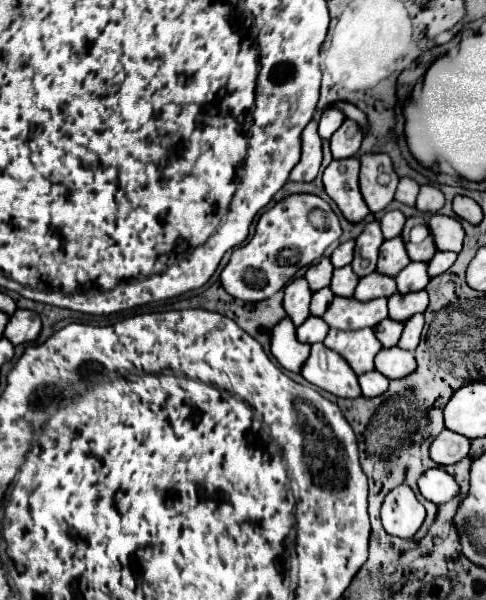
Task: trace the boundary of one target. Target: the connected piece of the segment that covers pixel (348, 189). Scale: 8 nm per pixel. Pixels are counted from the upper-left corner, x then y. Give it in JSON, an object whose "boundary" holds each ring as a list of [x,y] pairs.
{"boundary":[[[345,158],[345,160],[331,160],[331,164],[323,172],[323,186],[331,200],[339,206],[341,214],[357,224],[367,214],[369,208],[359,192],[359,160]]]}

